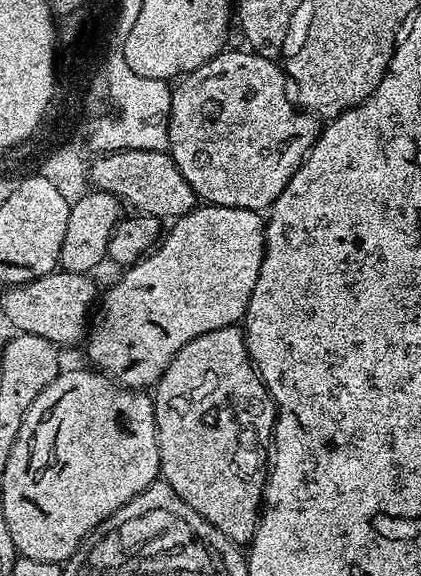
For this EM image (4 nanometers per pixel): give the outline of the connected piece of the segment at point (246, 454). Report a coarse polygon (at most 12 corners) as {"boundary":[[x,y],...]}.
{"boundary":[[239,326],[153,388],[162,479],[250,545],[275,403]]}

